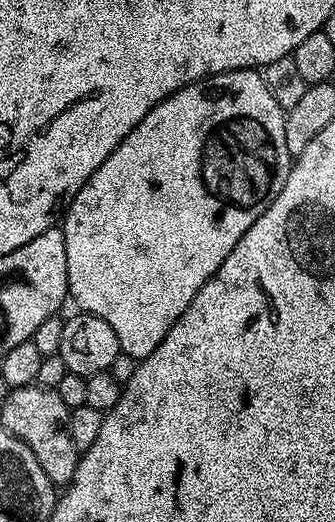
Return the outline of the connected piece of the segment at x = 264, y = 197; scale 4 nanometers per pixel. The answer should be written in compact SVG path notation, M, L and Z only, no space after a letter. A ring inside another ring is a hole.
M259 69L227 70L221 74L209 74L206 78L199 78L198 81L191 82L189 86L182 87L182 89L174 92L166 100L162 100L154 108L150 108L150 112L146 112L146 116L142 116L140 123L120 141L118 148L114 148L114 152L110 152L110 156L106 156L106 160L102 160L102 164L96 169L94 176L90 176L90 180L86 180L86 184L80 189L78 196L74 196L74 200L68 205L68 209L62 215L62 229L64 239L66 240L68 293L71 301L74 300L80 305L77 307L83 313L98 316L102 320L106 320L106 324L110 324L110 328L114 328L114 336L118 336L120 353L137 360L150 356L150 352L154 352L154 348L158 348L158 344L162 344L166 332L170 332L170 328L178 320L178 316L182 316L182 312L186 312L190 300L194 300L194 296L202 288L202 284L206 284L206 280L210 280L210 276L214 276L214 272L218 272L218 268L222 268L222 260L226 260L226 256L230 256L230 252L234 252L234 244L238 244L238 240L242 240L242 236L246 236L246 228L250 228L250 224L254 224L254 220L258 220L258 216L262 216L262 212L266 212L266 208L270 208L270 204L278 196L278 192L282 192L282 184L286 184L286 176L292 171L292 163L294 161L294 155L286 148L285 113L286 111L278 104L278 100L274 100L274 96L270 96L270 88L266 88L266 80Z

